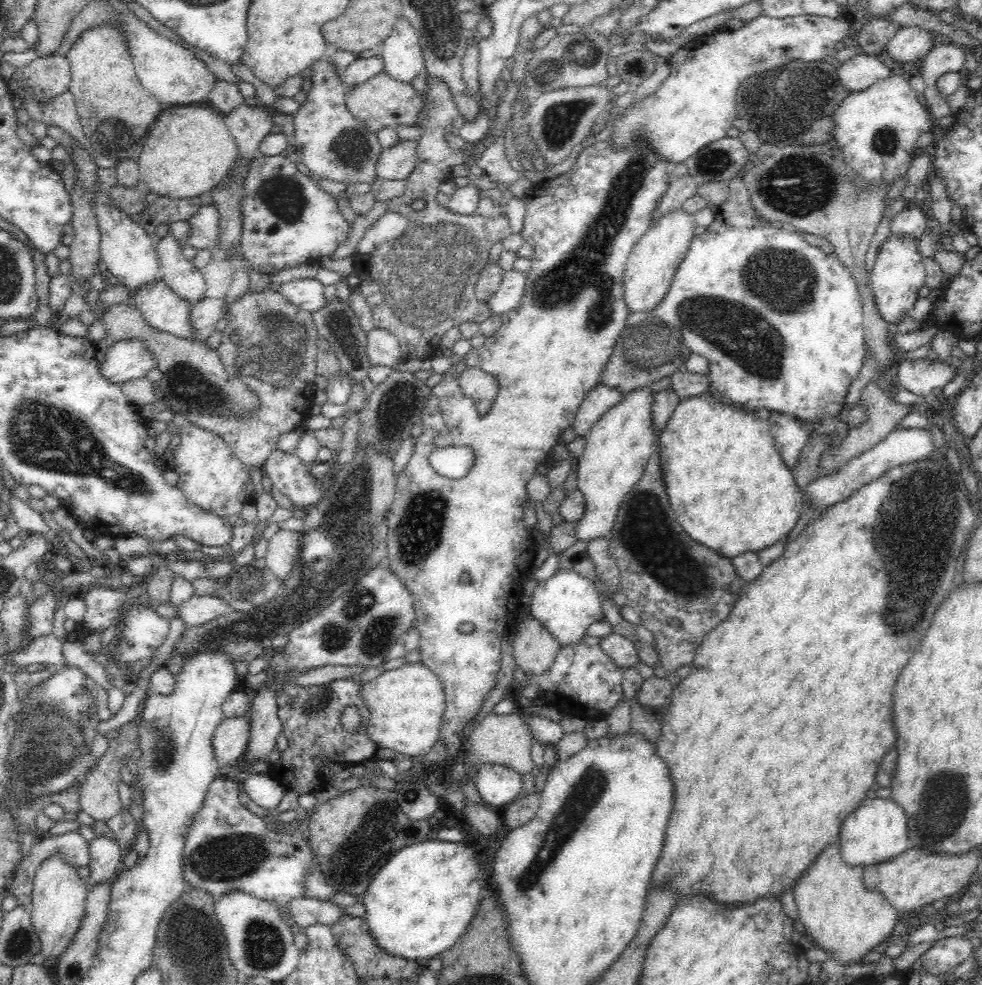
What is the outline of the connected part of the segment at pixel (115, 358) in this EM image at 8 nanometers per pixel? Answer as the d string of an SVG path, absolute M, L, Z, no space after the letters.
M128 338L111 344L99 369L110 382L122 384L132 378L146 377L154 367L156 361L151 348L139 338Z

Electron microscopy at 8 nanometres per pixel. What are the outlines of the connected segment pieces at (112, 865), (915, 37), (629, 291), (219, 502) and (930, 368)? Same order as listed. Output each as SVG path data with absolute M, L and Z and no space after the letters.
M101 832L89 842L89 855L88 866L93 885L112 878L122 868L122 850L108 832Z
M900 25L887 44L887 53L894 62L924 59L935 45L934 33L921 26Z
M682 208L656 220L646 234L640 237L627 258L624 272L624 299L629 312L651 312L666 296L674 276L685 257L691 240L696 236L697 224L692 214Z
M186 422L178 430L181 440L174 453L174 468L179 476L177 487L190 502L220 518L239 515L246 503L254 501L244 492L250 477L241 460L232 454L224 439L204 428Z
M912 359L898 362L897 383L916 396L932 396L934 388L942 388L955 376L954 368L938 360Z

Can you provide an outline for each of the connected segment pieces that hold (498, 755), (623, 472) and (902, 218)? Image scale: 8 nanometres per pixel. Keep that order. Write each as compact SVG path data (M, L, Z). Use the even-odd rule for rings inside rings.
M519 711L507 715L488 713L468 732L467 737L470 738L470 750L476 765L502 764L522 775L530 773L535 768L531 758L533 734L522 720Z
M650 386L634 388L624 393L618 404L608 408L584 436L584 451L578 458L577 469L577 489L582 491L586 505L584 516L575 522L575 533L580 540L608 537L620 505L642 478L648 459L656 450L651 409L654 401Z
M912 201L892 220L890 232L895 236L911 236L919 240L927 228L929 216L928 206L920 207Z

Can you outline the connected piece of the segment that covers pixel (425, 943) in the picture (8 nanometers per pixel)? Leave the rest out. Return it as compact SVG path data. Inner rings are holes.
M438 838L404 846L394 856L390 856L390 860L373 876L363 901L366 906L364 917L369 931L380 948L408 960L420 960L425 965L430 959L440 956L456 944L472 922L486 886L490 885L486 880L486 861L484 853L478 852L472 842L450 842Z

